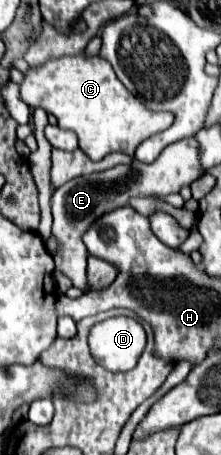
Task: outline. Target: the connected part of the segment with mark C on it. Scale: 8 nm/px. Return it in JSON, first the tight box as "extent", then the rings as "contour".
{"extent":[20,52,172,160],"contour":[[[80,52],[80,56],[60,56],[54,60],[48,60],[40,66],[30,66],[24,72],[24,80],[20,84],[20,96],[30,108],[44,108],[48,114],[54,114],[58,118],[58,126],[64,130],[72,130],[78,136],[80,150],[86,152],[90,160],[102,160],[104,156],[112,152],[122,152],[128,156],[134,156],[134,150],[140,142],[150,138],[152,134],[166,130],[172,124],[170,112],[152,112],[142,102],[138,102],[118,80],[110,64],[102,60],[100,56],[90,56],[86,52]]]}

